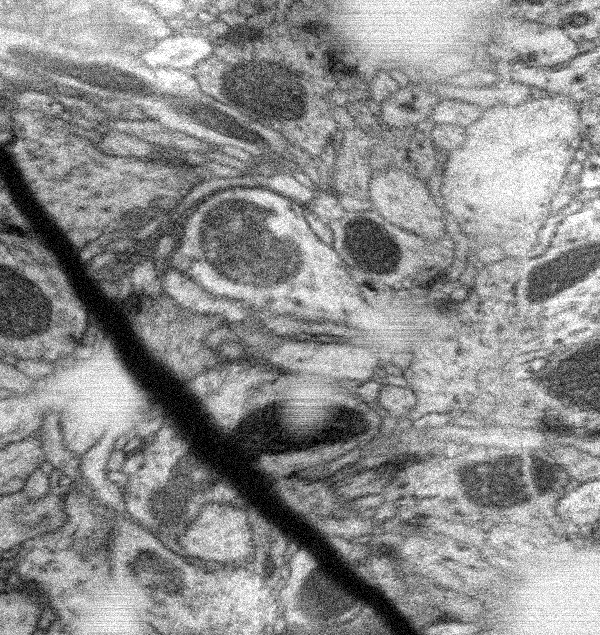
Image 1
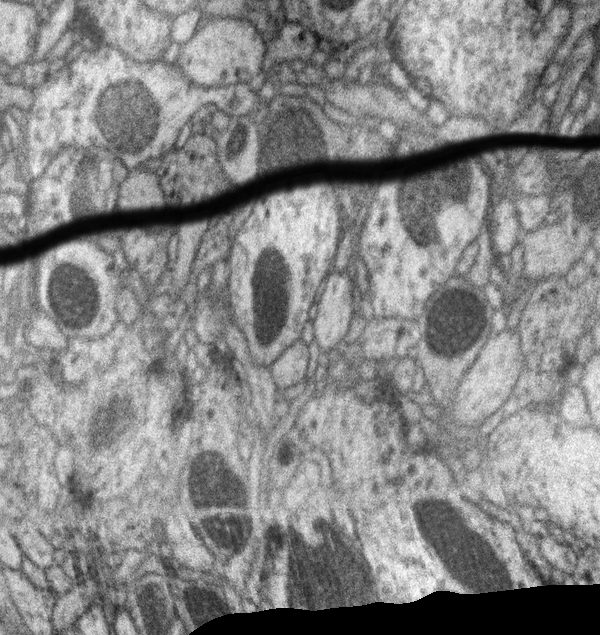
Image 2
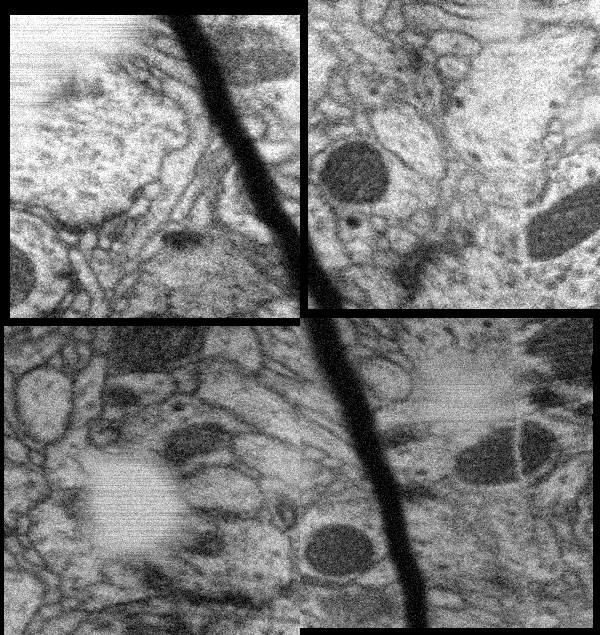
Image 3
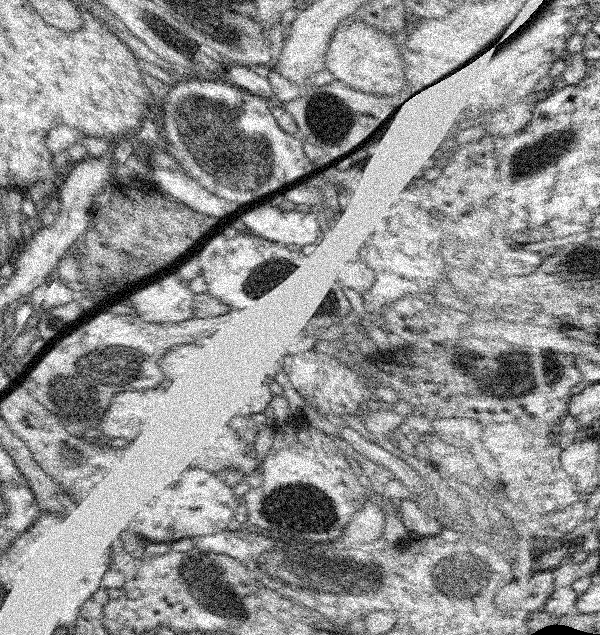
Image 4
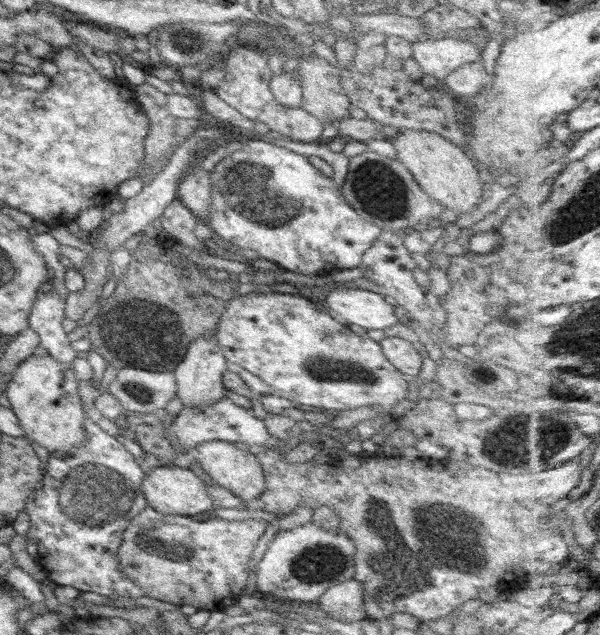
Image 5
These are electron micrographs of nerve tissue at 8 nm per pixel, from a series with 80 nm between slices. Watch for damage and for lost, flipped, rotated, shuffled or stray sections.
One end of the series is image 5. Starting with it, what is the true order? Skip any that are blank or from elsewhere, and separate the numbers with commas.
5, 2, 3, 1, 4

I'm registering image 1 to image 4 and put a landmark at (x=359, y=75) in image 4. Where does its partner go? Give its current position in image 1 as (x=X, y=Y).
(x=397, y=207)

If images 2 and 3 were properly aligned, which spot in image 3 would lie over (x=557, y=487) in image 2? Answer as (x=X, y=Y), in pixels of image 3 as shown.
(x=523, y=101)

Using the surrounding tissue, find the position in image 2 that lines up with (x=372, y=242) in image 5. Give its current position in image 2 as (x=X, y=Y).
(x=399, y=320)

